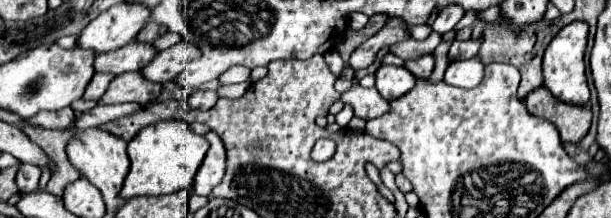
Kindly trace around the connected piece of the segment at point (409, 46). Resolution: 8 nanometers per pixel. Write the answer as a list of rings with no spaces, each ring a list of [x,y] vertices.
[[[430,33],[430,37],[424,39],[424,41],[414,41],[414,39],[412,41],[408,41],[408,39],[400,41],[400,43],[392,45],[390,51],[396,57],[408,61],[408,59],[418,59],[418,57],[422,57],[426,53],[432,53],[440,41],[442,41],[442,37],[438,33]]]

